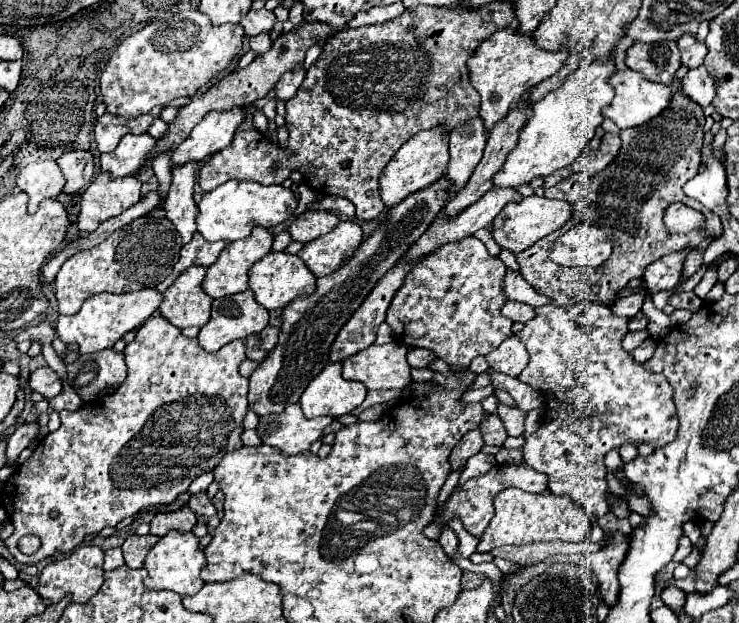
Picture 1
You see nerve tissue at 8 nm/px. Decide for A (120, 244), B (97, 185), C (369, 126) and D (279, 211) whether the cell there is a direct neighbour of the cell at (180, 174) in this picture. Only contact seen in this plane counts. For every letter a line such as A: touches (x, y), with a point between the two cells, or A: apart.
A: touches (175, 229)
B: apart
C: touches (196, 171)
D: touches (195, 217)

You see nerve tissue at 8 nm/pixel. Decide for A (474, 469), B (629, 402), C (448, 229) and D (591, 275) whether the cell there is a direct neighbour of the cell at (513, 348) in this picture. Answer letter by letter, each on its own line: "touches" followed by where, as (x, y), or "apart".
A: apart
B: touches (527, 353)
C: apart
D: apart

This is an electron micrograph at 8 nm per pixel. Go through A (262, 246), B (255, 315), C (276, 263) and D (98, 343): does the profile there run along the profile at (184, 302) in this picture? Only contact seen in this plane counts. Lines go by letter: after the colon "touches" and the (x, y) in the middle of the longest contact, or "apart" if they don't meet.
A: touches (203, 289)
B: touches (210, 315)
C: apart
D: touches (160, 301)

